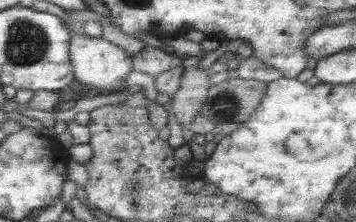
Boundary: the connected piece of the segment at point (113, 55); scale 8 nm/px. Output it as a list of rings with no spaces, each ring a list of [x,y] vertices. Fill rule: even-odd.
[[[71,27],[69,30],[71,31],[69,54],[75,81],[86,88],[96,89],[101,94],[108,94],[108,91],[113,93],[116,92],[116,89],[120,89],[130,71],[133,70],[131,56],[120,46],[116,46],[101,37],[86,36],[84,32],[79,33]]]

